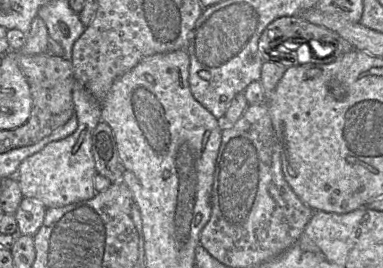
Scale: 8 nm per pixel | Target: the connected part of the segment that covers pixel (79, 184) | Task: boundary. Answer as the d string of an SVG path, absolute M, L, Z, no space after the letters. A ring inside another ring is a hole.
M79 81L72 91L78 127L70 136L49 143L41 151L26 158L19 166L16 178L23 197L35 200L46 208L63 207L89 200L96 194L95 162L92 154L92 133L101 119L100 103Z

